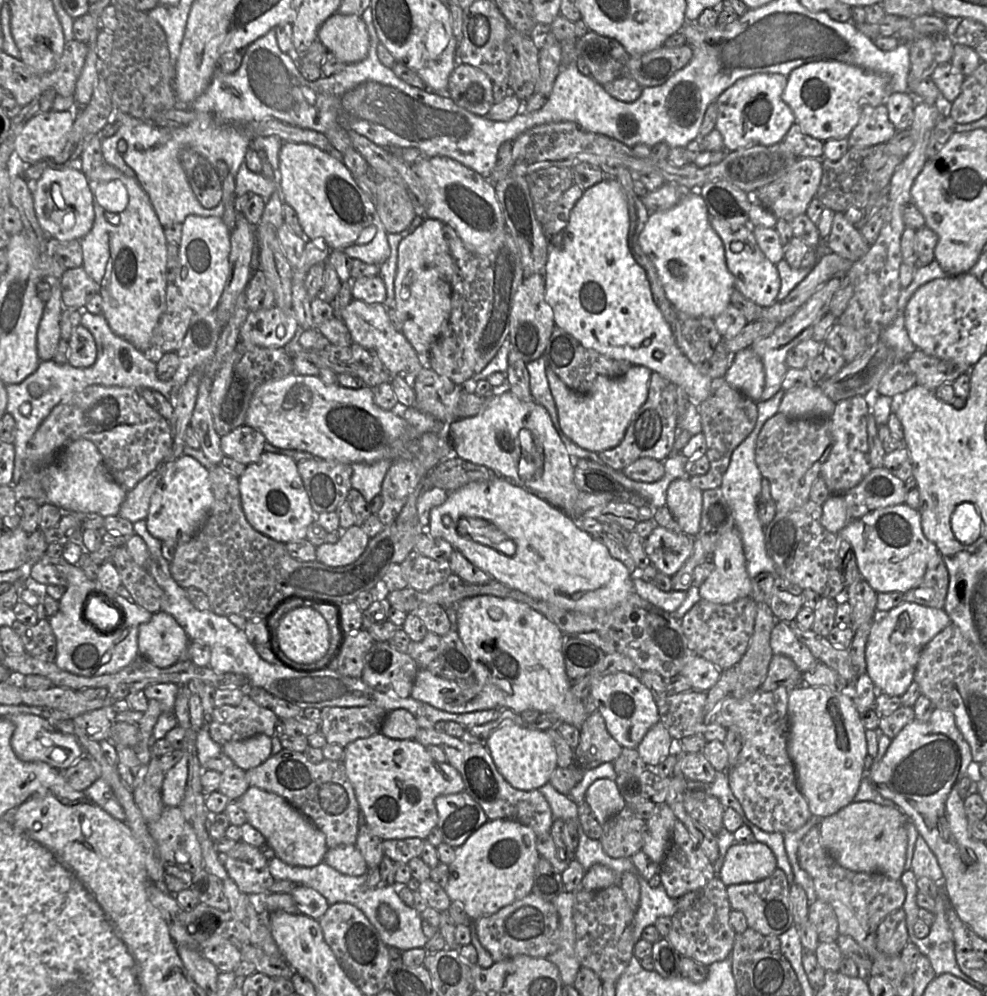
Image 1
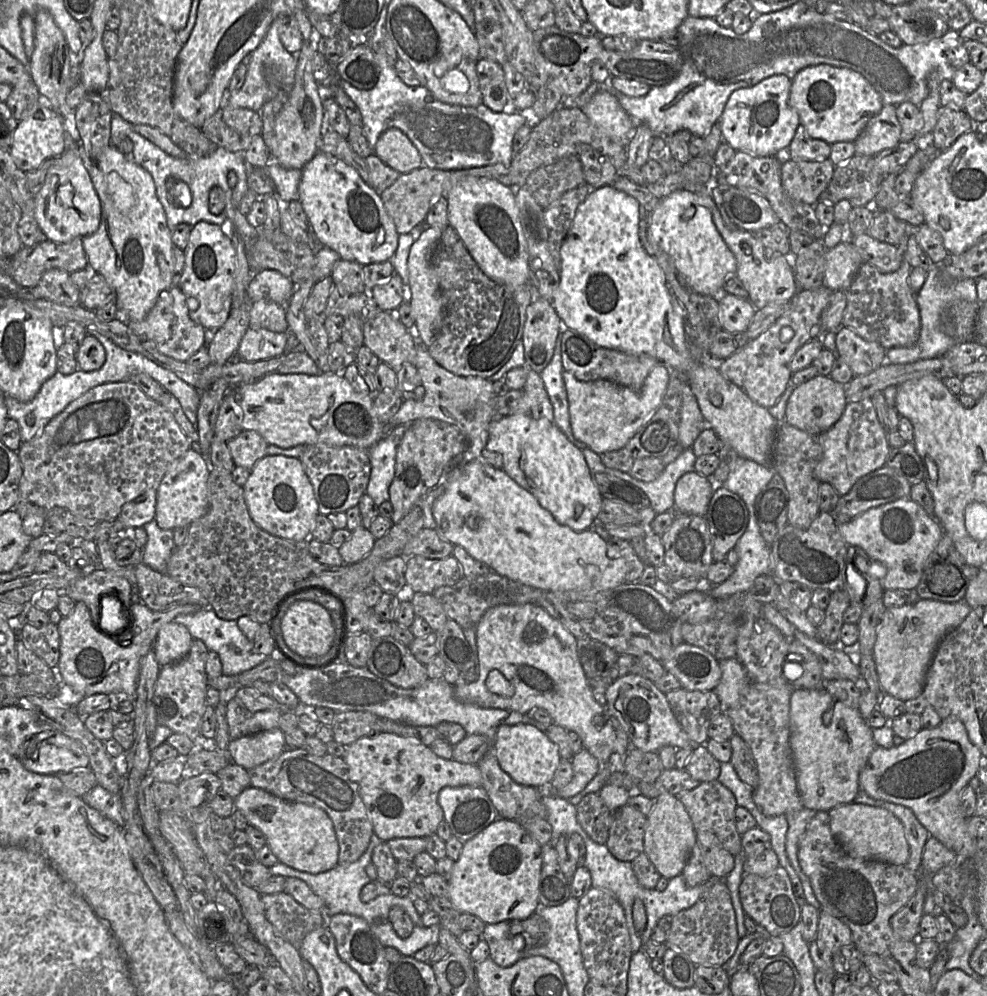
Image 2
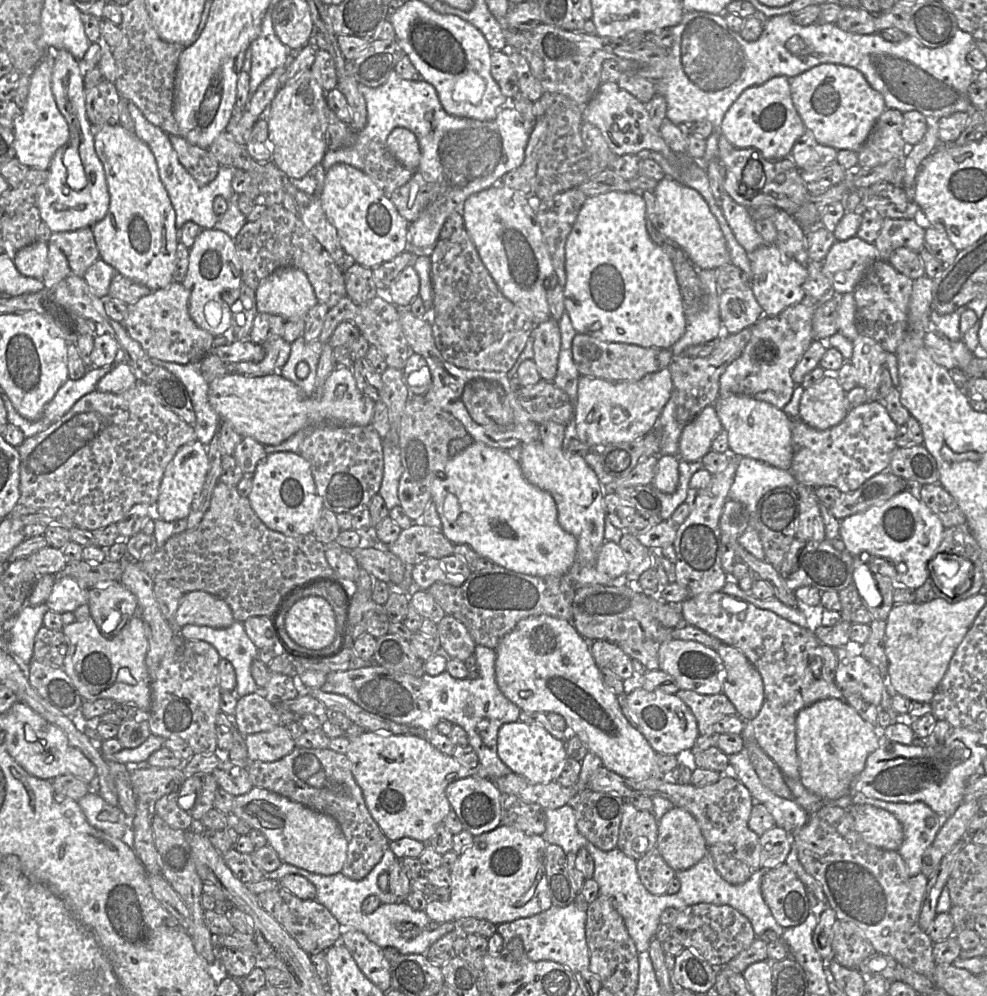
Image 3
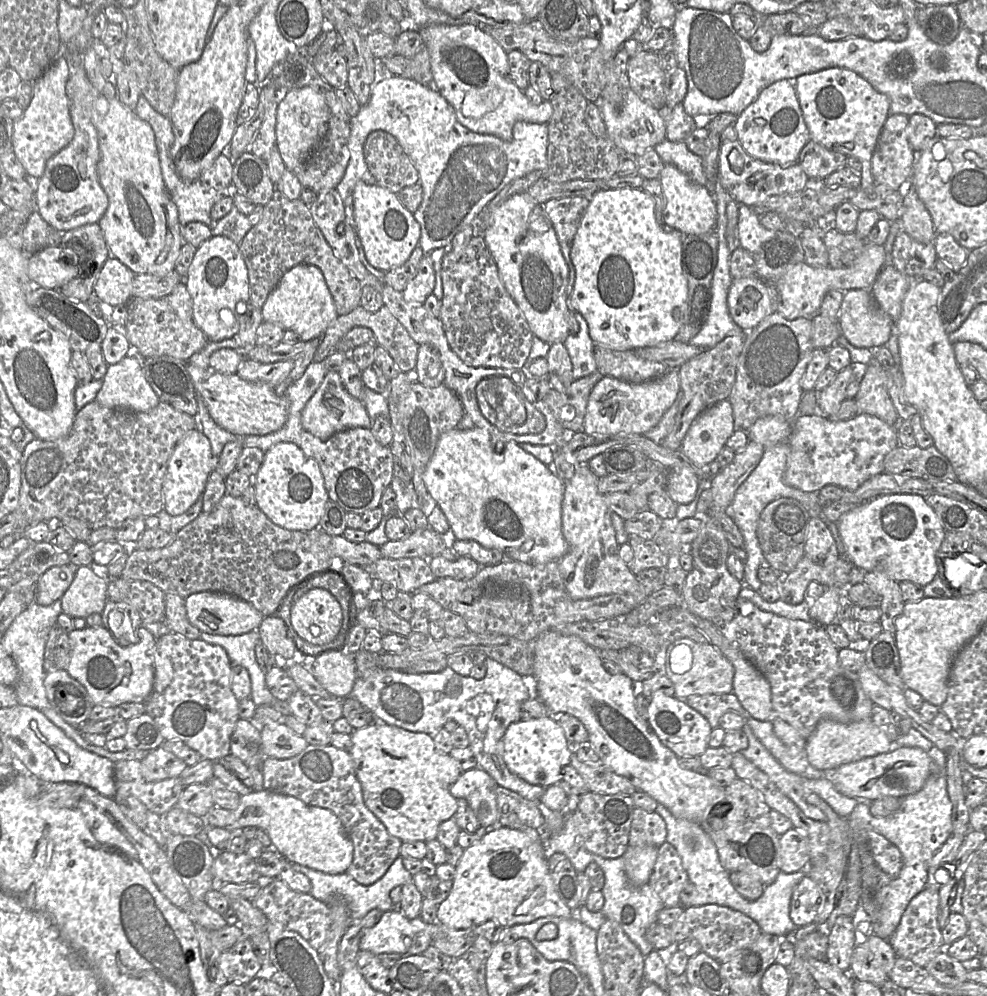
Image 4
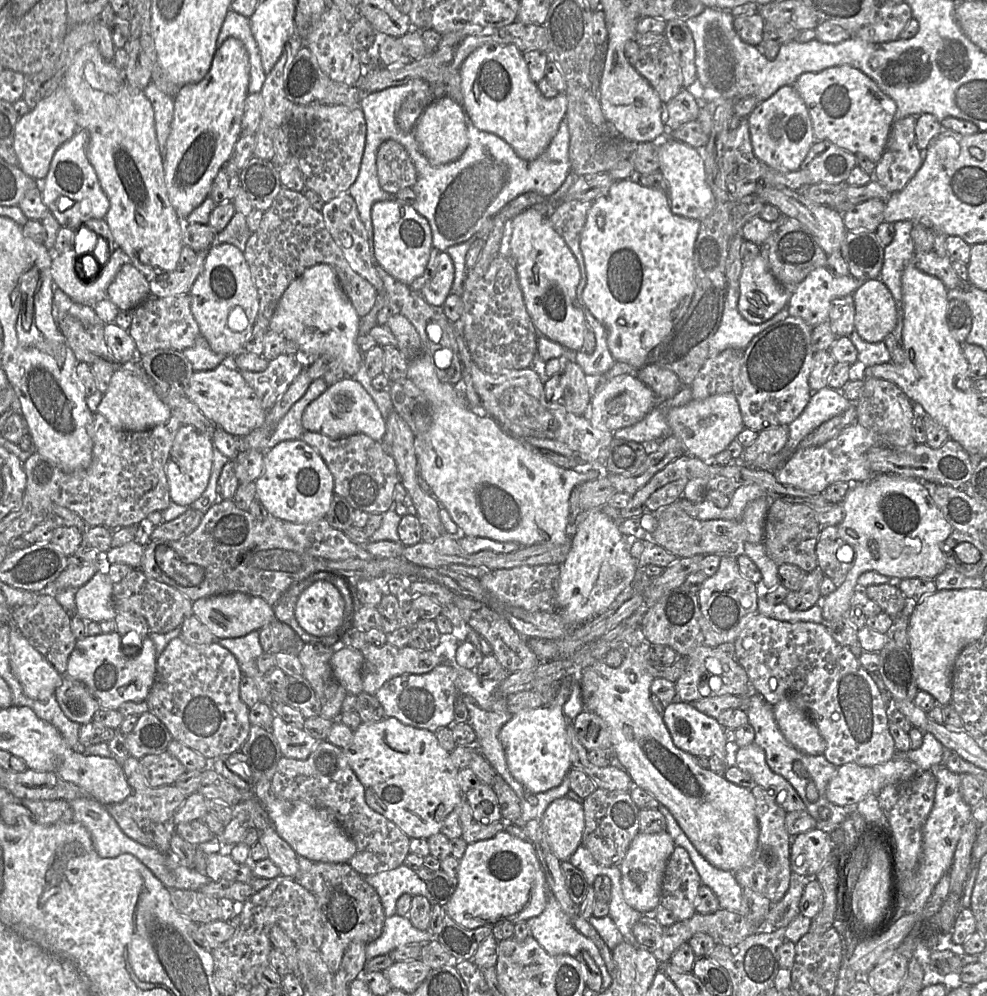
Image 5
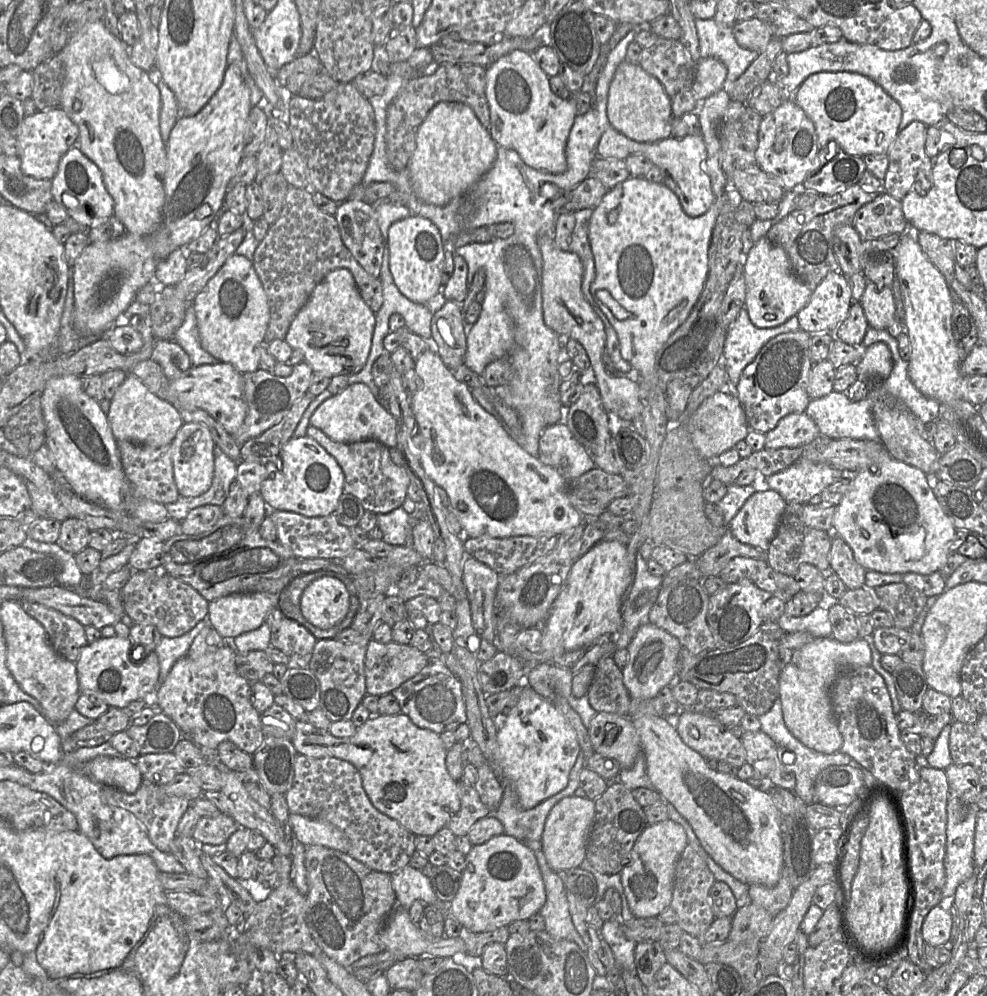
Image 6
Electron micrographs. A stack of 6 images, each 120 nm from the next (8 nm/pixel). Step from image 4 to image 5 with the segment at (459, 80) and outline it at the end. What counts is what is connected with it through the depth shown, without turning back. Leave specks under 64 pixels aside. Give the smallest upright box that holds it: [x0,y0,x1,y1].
[459,45,567,161]

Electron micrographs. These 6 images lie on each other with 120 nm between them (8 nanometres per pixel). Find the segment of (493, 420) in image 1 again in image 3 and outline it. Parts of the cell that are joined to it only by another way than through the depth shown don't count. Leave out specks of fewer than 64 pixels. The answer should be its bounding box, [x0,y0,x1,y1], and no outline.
[519,441,629,587]

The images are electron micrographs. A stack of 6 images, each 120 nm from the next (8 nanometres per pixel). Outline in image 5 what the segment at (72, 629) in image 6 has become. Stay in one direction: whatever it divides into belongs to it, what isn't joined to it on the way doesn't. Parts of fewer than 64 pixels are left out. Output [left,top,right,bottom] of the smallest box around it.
[11,590,77,675]

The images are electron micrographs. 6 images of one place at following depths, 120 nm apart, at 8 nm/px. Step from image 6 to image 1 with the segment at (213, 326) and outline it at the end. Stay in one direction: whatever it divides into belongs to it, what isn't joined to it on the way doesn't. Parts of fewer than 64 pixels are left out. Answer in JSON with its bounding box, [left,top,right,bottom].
[174,216,230,314]

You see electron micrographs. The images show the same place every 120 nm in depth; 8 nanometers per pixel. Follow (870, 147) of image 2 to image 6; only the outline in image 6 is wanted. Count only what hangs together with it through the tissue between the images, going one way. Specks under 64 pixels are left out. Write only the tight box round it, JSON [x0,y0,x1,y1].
[882,121,933,200]

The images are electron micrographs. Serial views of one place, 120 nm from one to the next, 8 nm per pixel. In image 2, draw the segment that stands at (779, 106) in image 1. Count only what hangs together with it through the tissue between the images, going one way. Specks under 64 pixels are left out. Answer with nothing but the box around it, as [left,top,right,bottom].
[719,75,800,156]

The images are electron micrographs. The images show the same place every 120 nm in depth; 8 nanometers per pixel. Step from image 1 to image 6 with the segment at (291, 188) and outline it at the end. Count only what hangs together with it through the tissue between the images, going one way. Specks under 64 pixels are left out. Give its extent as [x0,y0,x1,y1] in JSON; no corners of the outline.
[386,215,445,304]

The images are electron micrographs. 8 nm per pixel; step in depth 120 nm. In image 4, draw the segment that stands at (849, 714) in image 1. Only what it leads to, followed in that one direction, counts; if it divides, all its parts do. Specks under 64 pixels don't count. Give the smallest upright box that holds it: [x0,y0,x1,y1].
[804,720,894,771]

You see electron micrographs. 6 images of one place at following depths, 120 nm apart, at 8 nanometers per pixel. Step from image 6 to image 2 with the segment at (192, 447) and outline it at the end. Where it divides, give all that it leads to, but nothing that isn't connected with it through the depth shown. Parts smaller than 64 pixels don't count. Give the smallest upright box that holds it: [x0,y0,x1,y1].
[155,449,211,529]

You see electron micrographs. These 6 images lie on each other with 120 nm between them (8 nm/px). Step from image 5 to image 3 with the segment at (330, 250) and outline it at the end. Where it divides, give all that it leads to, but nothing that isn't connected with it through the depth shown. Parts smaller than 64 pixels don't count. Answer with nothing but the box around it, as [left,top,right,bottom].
[231,203,347,341]

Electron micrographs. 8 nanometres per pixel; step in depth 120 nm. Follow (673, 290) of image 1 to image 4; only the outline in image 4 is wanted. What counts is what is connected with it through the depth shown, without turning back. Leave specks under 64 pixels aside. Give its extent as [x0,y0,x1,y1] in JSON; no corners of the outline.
[659,164,717,235]

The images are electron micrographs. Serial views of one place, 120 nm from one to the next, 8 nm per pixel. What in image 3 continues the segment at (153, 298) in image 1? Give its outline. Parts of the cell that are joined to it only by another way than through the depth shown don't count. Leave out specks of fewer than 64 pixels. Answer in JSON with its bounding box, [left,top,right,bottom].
[92,124,178,292]

